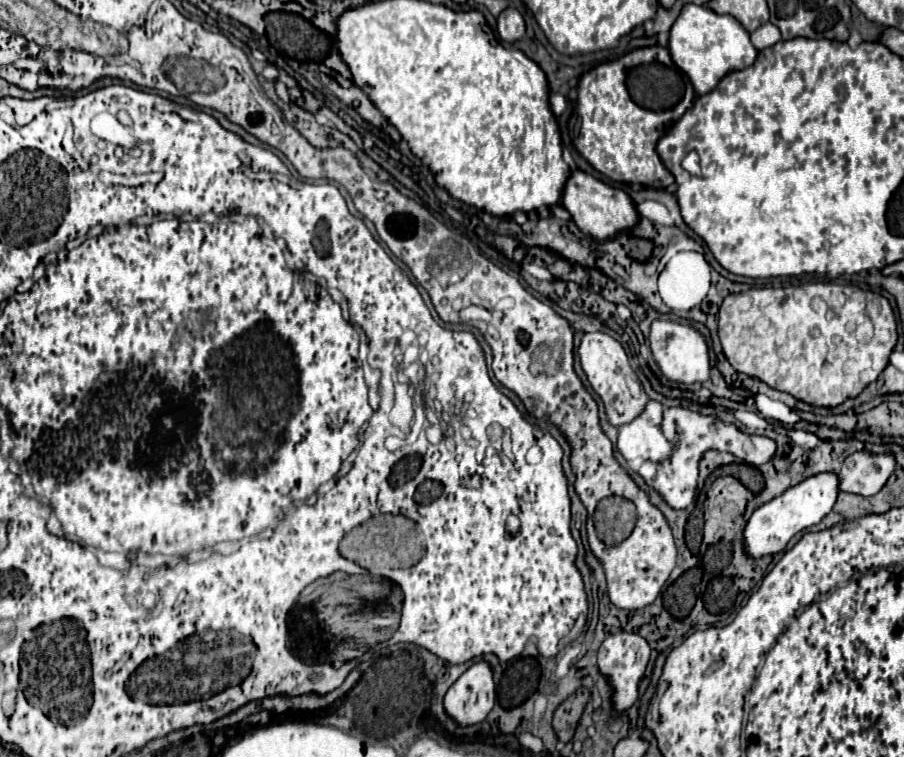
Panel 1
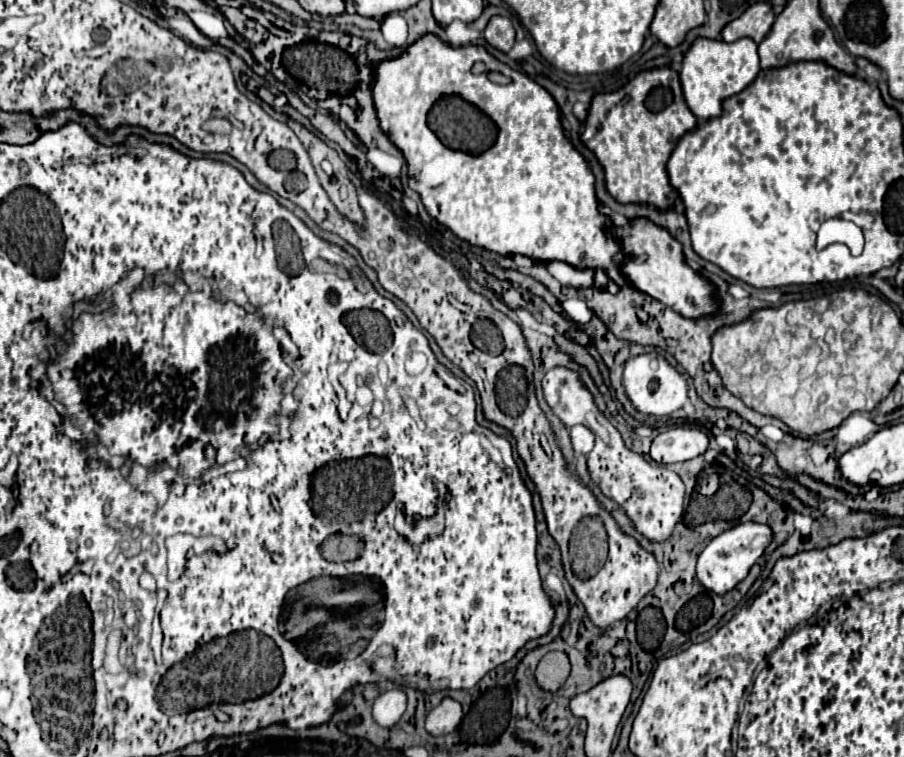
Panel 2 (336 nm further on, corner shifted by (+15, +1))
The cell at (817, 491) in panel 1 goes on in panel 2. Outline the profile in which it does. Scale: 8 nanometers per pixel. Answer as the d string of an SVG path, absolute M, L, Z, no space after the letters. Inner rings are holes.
M741 523L729 531L723 531L699 555L697 579L701 581L703 587L719 595L731 591L739 581L747 577L749 569L757 563L757 559L763 555L763 551L769 547L771 541L773 541L773 531L769 525L763 523Z

